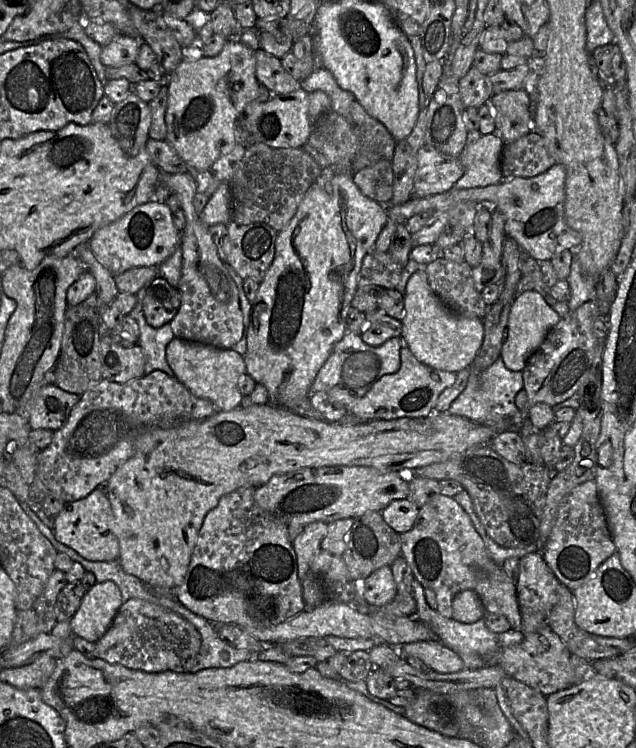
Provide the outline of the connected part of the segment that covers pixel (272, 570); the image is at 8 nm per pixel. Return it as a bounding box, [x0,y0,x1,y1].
[174,487,306,628]

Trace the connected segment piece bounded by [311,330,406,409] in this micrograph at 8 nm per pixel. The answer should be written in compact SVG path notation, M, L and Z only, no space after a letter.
M347 330L317 373L311 392L325 392L330 401L341 403L346 409L352 407L355 401L363 397L382 376L399 370L400 351L405 346L402 336L392 337L380 346L370 346L360 335Z

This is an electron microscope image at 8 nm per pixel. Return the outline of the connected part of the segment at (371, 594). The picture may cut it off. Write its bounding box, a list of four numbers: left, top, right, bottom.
[360,566,397,608]

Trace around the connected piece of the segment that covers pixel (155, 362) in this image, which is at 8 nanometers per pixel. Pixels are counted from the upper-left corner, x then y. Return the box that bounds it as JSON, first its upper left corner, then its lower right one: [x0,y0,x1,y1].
[133,289,175,377]

